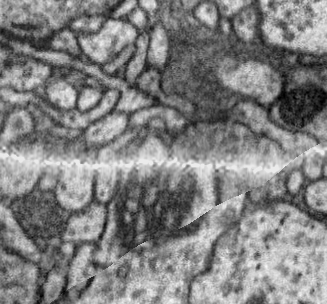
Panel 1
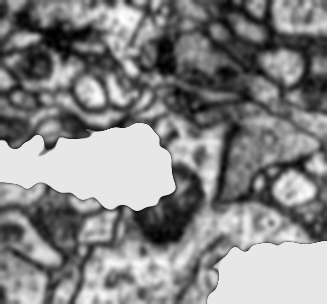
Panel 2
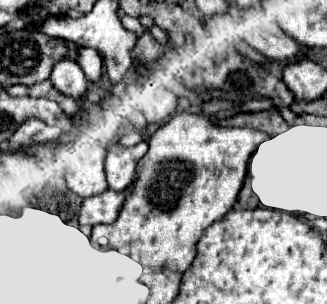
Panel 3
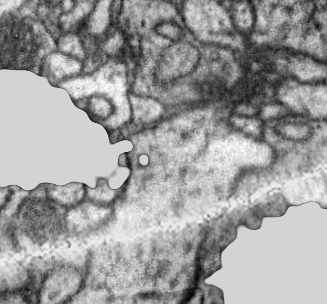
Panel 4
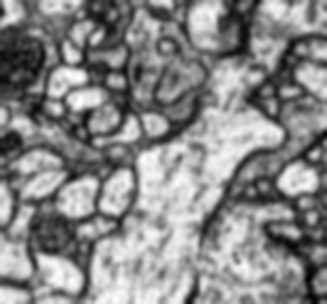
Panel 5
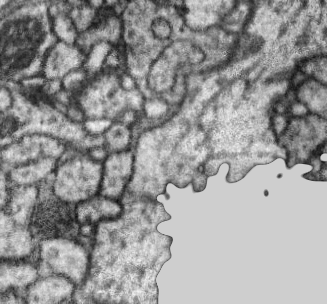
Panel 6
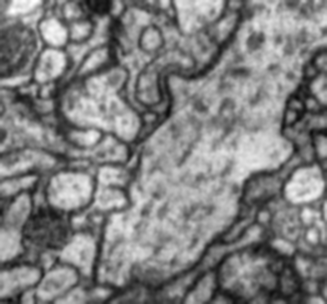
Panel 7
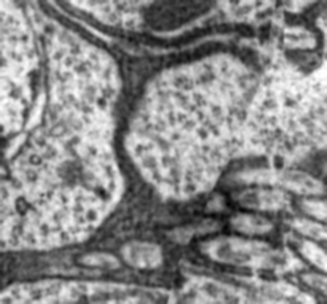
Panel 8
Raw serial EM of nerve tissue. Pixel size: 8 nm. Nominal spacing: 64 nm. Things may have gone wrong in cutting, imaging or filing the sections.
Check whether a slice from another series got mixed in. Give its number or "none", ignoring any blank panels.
8

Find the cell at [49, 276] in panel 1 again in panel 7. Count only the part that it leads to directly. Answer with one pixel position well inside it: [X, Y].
[49, 285]

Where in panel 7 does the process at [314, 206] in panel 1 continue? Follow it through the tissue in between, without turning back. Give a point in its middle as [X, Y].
[307, 185]

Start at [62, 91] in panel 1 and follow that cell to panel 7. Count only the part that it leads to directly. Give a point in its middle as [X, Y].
[52, 65]

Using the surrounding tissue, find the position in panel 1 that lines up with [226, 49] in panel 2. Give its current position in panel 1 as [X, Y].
[210, 69]

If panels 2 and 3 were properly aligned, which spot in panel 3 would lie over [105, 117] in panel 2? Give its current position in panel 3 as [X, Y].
[90, 111]

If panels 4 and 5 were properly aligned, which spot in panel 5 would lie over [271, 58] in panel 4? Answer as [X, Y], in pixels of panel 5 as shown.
[280, 37]

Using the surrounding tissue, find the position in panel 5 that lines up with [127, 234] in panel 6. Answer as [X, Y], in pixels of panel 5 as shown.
[127, 252]

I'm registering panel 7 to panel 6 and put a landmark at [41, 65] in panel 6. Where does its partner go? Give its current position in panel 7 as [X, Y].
[34, 74]

